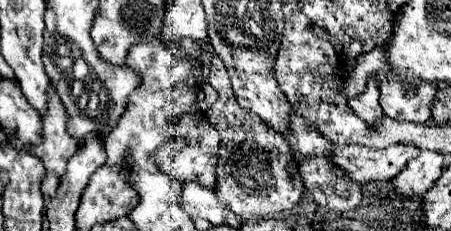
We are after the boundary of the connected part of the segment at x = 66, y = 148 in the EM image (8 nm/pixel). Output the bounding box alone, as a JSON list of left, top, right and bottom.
[28,85,76,177]

